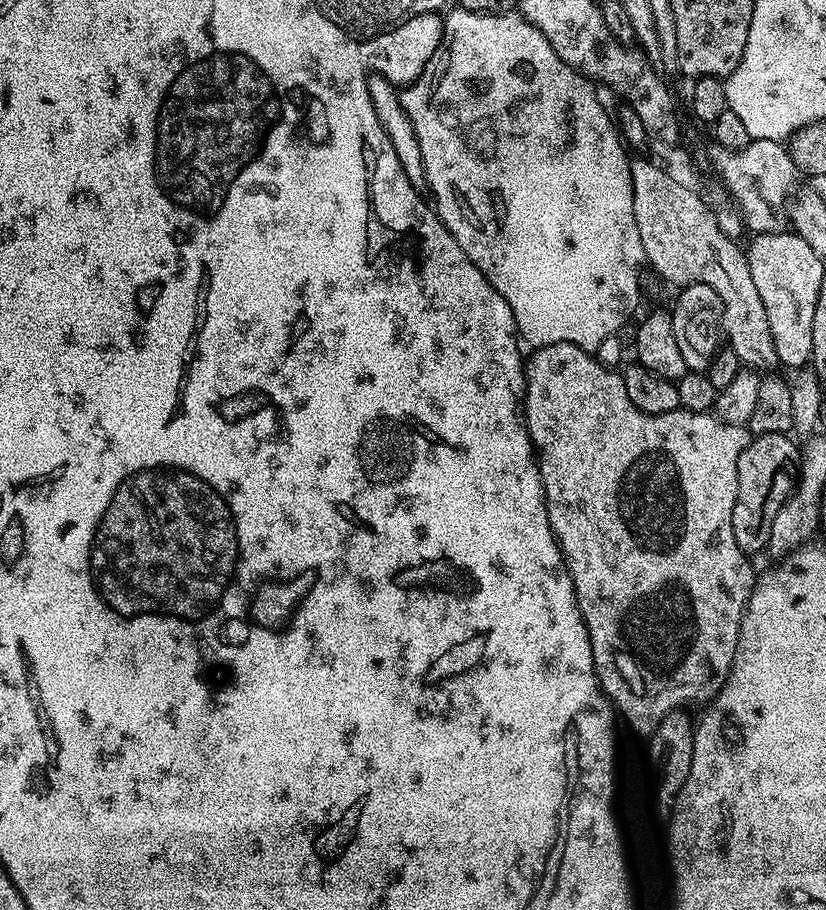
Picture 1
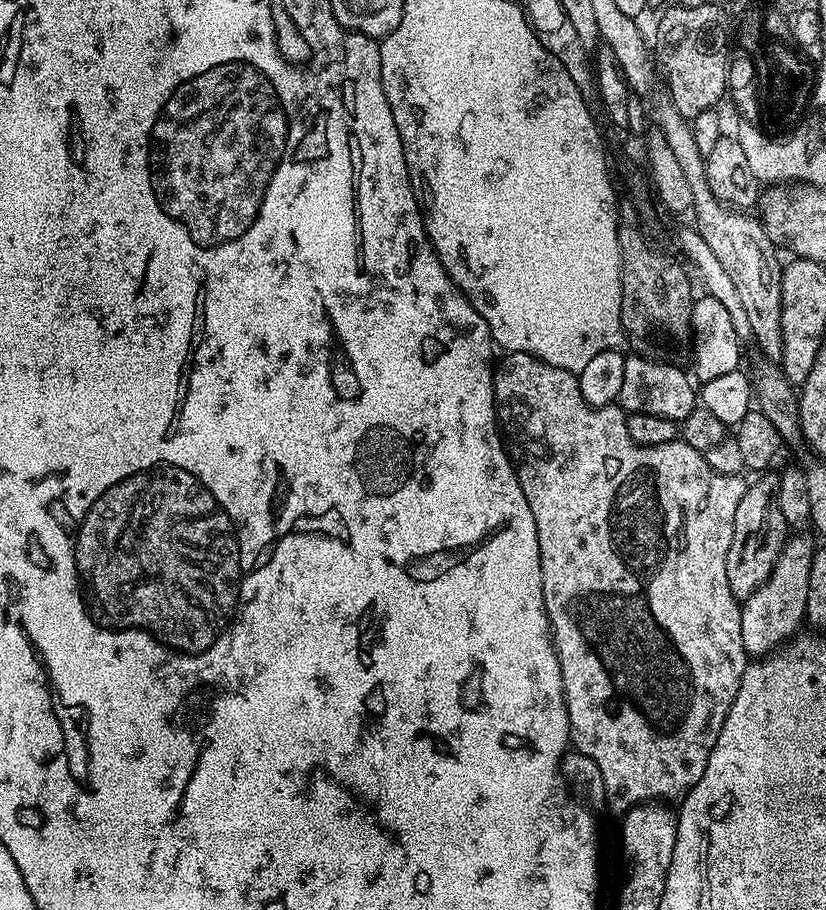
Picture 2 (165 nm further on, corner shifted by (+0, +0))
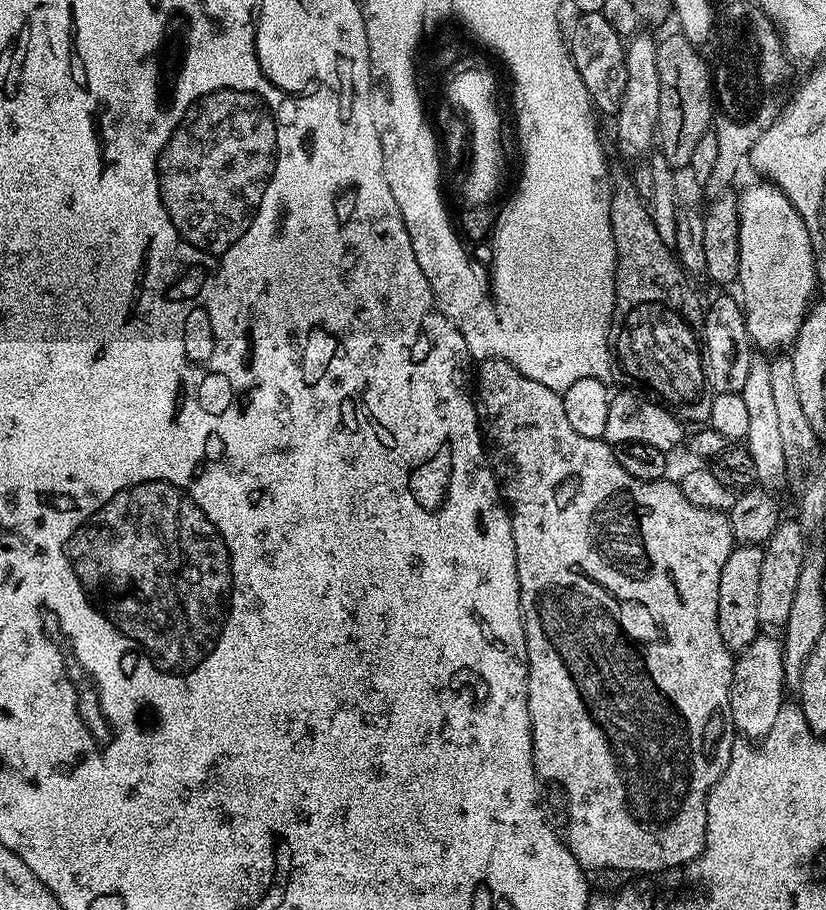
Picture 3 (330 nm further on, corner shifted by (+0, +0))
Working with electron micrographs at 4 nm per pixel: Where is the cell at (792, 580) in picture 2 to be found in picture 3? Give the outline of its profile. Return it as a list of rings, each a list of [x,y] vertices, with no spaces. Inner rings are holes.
[[[761,634],[756,637],[756,641],[751,646],[745,648],[733,661],[730,694],[731,718],[737,731],[745,739],[754,742],[759,741],[773,729],[774,722],[777,721],[778,714],[784,707],[784,701],[782,701],[784,698],[784,690],[786,691],[783,645],[777,637],[775,640],[772,636]]]

